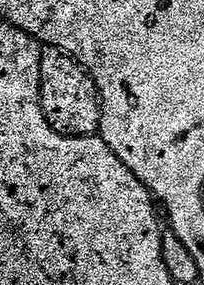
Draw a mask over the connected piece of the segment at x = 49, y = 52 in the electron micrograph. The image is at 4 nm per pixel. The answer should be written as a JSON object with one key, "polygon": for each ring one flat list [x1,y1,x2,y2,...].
{"polygon":[[55,46,43,47,40,82,41,108,54,132,69,138,86,138,101,131,102,101,95,81,78,61]]}

